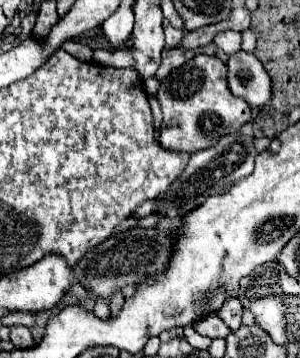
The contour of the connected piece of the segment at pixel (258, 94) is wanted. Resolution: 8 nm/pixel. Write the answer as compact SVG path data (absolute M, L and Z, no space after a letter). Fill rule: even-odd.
M243 49L229 55L227 83L231 93L245 99L251 107L261 107L271 97L271 81L261 61Z

